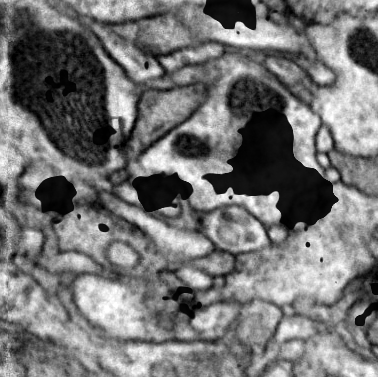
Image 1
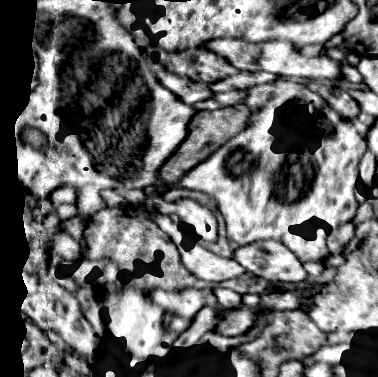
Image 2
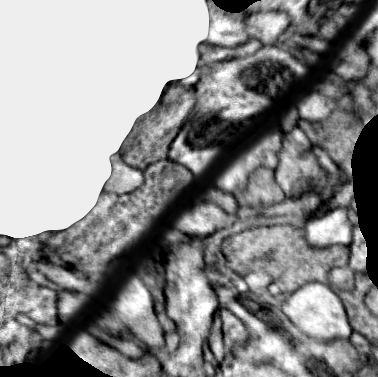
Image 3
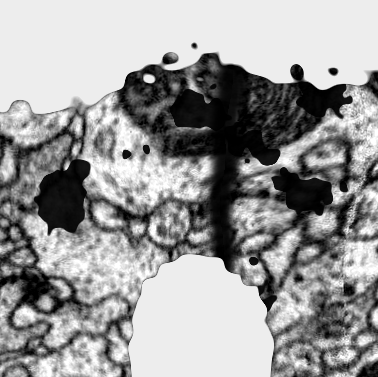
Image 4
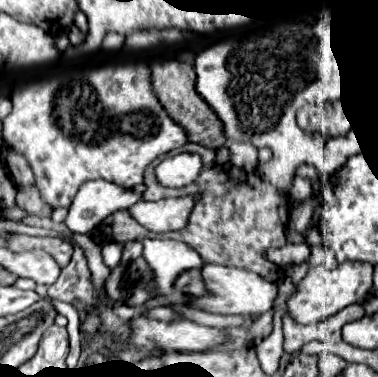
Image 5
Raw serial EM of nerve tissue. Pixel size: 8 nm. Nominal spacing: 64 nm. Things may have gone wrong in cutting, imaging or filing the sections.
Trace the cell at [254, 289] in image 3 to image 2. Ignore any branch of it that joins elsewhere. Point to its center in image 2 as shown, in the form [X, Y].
[364, 293]

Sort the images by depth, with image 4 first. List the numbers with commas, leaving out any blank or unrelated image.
4, 1, 2, 5, 3

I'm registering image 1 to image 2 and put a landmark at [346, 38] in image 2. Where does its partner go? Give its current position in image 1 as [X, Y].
[291, 2]

